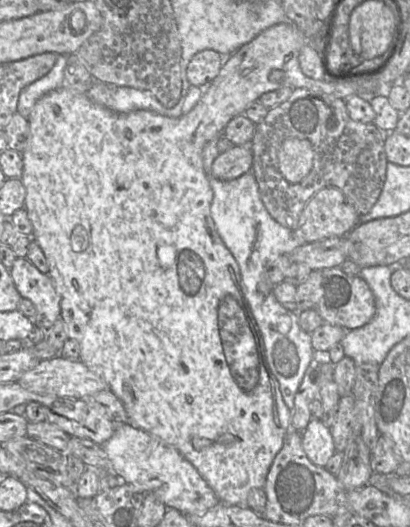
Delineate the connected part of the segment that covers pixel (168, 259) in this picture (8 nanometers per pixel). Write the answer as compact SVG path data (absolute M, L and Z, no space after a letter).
M280 23L265 29L230 56L224 56L224 64L218 76L203 88L198 103L189 113L177 118L148 110L116 113L93 102L86 93L73 92L64 87L41 97L27 118L29 135L27 145L21 153L23 172L20 180L26 189L23 208L33 227L31 238L38 243L46 257L48 275L60 297L60 318L65 324L68 338L78 342L80 361L98 372L108 388L122 401L128 414L127 422L175 447L197 469L220 503L226 505L247 507L249 492L264 488L271 465L283 446L290 425L291 410L285 404L278 381L266 362L261 336L246 299L239 265L219 236L210 214L213 191L203 167L204 147L224 131L229 121L244 114L250 104L258 101L267 92L284 87L301 88L343 100L358 96L370 101L377 95L388 97L388 89L392 86L378 82L377 77L373 76L343 81L314 80L307 77L301 71L298 61L300 49L306 42L308 41L293 24Z

